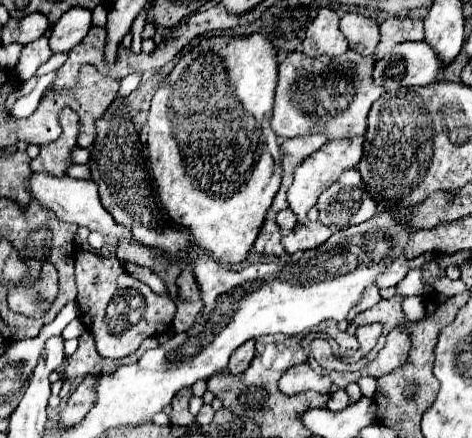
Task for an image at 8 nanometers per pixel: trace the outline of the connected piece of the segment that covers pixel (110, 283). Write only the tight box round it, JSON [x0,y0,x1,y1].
[76,251,176,359]

